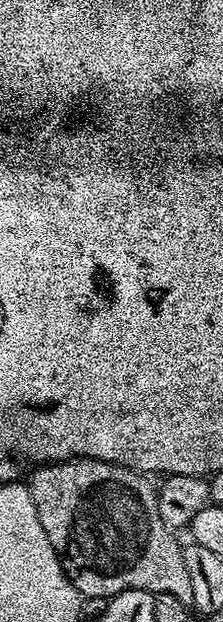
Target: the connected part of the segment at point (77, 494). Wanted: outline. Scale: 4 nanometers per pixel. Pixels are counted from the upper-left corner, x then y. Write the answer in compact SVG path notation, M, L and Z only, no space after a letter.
M74 456L72 460L58 460L51 464L42 464L34 467L27 476L27 487L31 494L31 502L35 502L35 510L39 522L43 522L43 530L47 530L47 542L56 550L61 558L61 564L65 568L67 578L77 589L82 597L104 596L106 598L119 594L128 588L143 590L144 592L170 592L179 598L179 602L192 605L191 578L187 575L187 566L183 562L183 544L177 541L172 531L165 527L163 518L159 518L157 509L157 493L154 485L149 485L144 475L134 472L132 468L124 468L121 464L112 464L106 460L96 460L90 456Z

